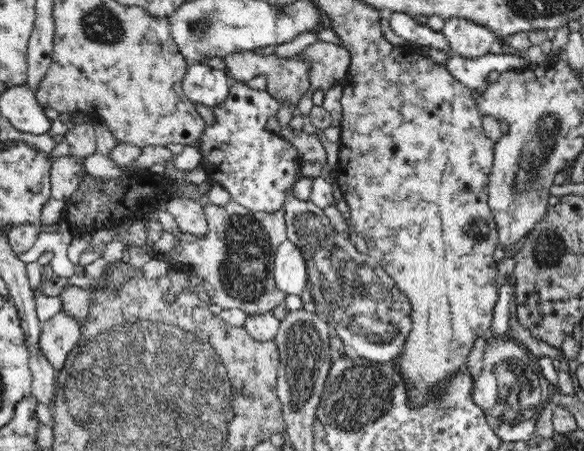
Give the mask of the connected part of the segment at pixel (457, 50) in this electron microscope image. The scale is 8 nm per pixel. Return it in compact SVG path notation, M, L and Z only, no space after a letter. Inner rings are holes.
M462 18L445 20L442 32L450 44L450 50L446 50L445 55L438 55L439 62L446 62L452 57L480 58L490 52L494 42L501 40L489 28Z

